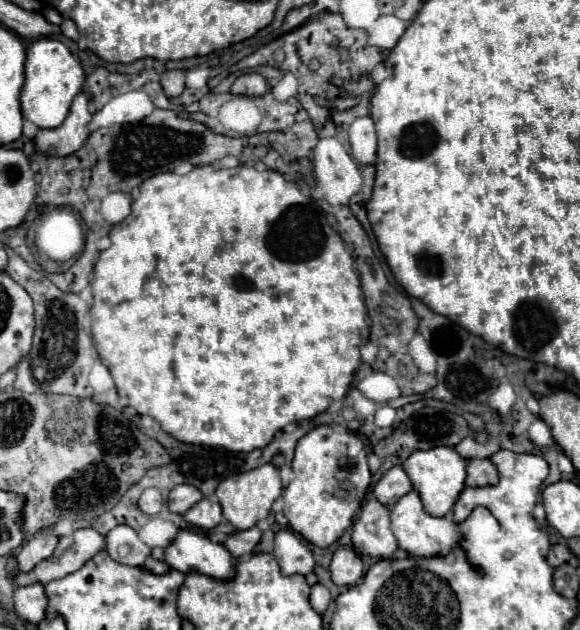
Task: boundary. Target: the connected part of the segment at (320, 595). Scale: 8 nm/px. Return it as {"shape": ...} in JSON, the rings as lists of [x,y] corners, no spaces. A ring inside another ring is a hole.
{"shape":[[[316,584],[316,586],[312,586],[312,594],[310,594],[310,606],[318,612],[318,614],[324,614],[326,612],[326,608],[328,608],[328,604],[330,604],[330,592],[328,592],[328,588],[326,586],[322,586],[322,584]]]}

